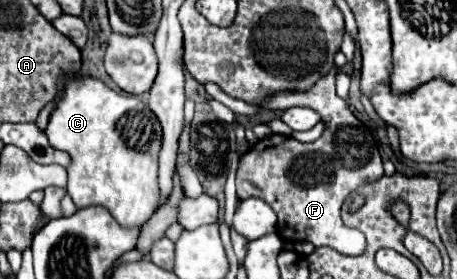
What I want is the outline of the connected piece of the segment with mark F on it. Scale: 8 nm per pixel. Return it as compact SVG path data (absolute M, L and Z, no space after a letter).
M329 75L323 77L315 87L311 87L305 93L273 95L267 103L293 103L301 107L313 107L325 121L325 131L313 143L301 143L297 139L277 139L277 149L249 149L239 159L237 195L241 199L259 197L267 201L277 211L277 217L279 217L277 233L285 241L311 241L315 247L327 245L327 247L337 249L343 255L361 255L361 251L365 251L365 237L363 233L357 233L355 229L349 229L343 225L341 207L351 191L383 175L381 155L379 155L379 149L371 131L353 115L347 101L337 97L335 87L329 83Z

